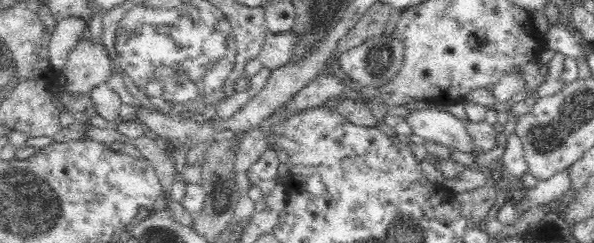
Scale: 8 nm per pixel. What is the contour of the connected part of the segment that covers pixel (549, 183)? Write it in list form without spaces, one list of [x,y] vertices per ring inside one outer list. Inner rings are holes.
[[[570,166],[563,168],[559,173],[553,174],[549,180],[539,181],[531,189],[526,189],[522,195],[514,202],[519,217],[529,211],[529,209],[549,205],[549,209],[554,210],[555,203],[561,201],[563,195],[571,189]]]

